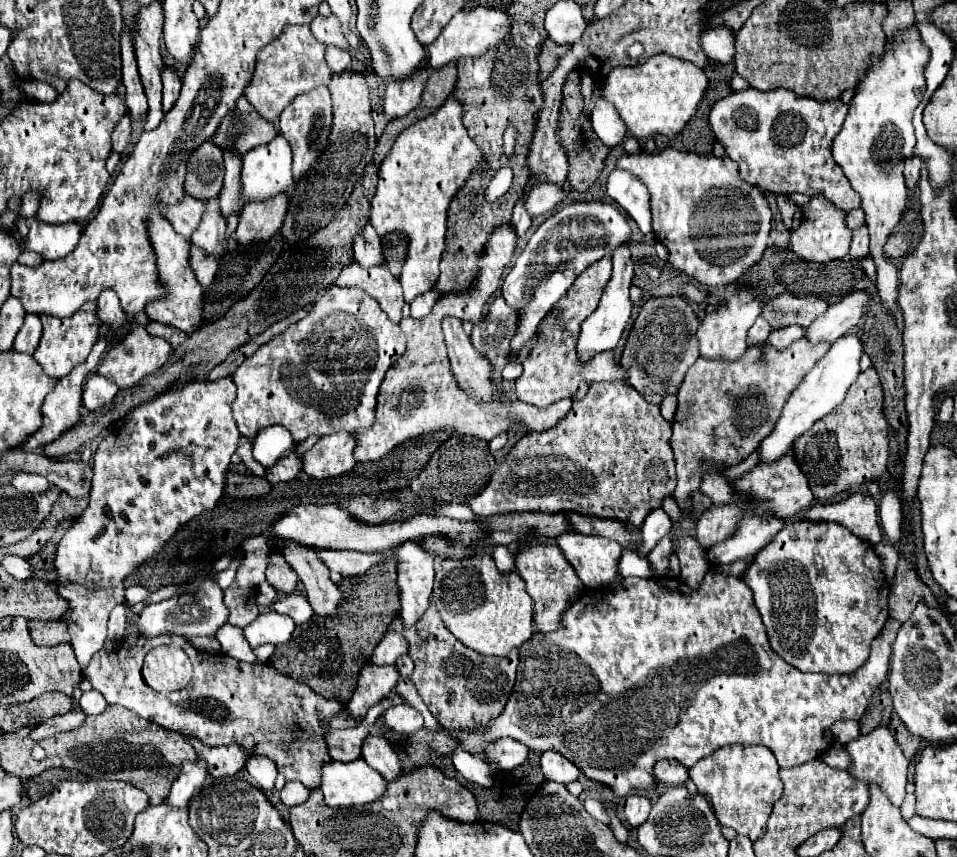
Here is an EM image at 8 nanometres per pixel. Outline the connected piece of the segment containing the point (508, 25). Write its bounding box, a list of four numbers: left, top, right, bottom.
[426,8,512,68]

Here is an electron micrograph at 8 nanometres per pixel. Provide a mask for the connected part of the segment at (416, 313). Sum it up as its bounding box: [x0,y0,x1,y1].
[410,288,440,318]

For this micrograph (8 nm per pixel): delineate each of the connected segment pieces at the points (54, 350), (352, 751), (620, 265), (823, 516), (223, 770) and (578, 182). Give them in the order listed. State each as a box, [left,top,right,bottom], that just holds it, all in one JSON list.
[[33,302,98,380],[326,692,405,762],[578,244,634,360],[804,492,882,544],[182,734,244,780],[558,70,610,192]]

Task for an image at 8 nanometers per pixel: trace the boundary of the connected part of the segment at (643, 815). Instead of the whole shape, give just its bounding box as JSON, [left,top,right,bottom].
[624,794,650,828]

